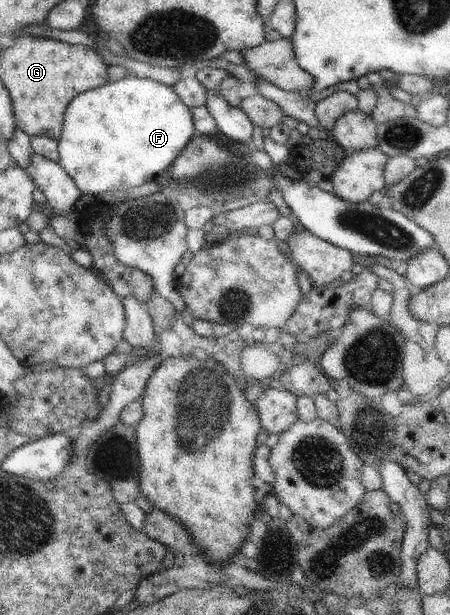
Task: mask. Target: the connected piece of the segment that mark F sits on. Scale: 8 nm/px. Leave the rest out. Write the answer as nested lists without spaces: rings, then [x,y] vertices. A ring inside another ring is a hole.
[[[134,73],[85,93],[80,93],[65,112],[62,137],[58,139],[58,164],[76,181],[84,195],[97,196],[104,191],[132,189],[155,181],[190,143],[196,133],[192,110],[176,95],[172,85],[137,77]]]

